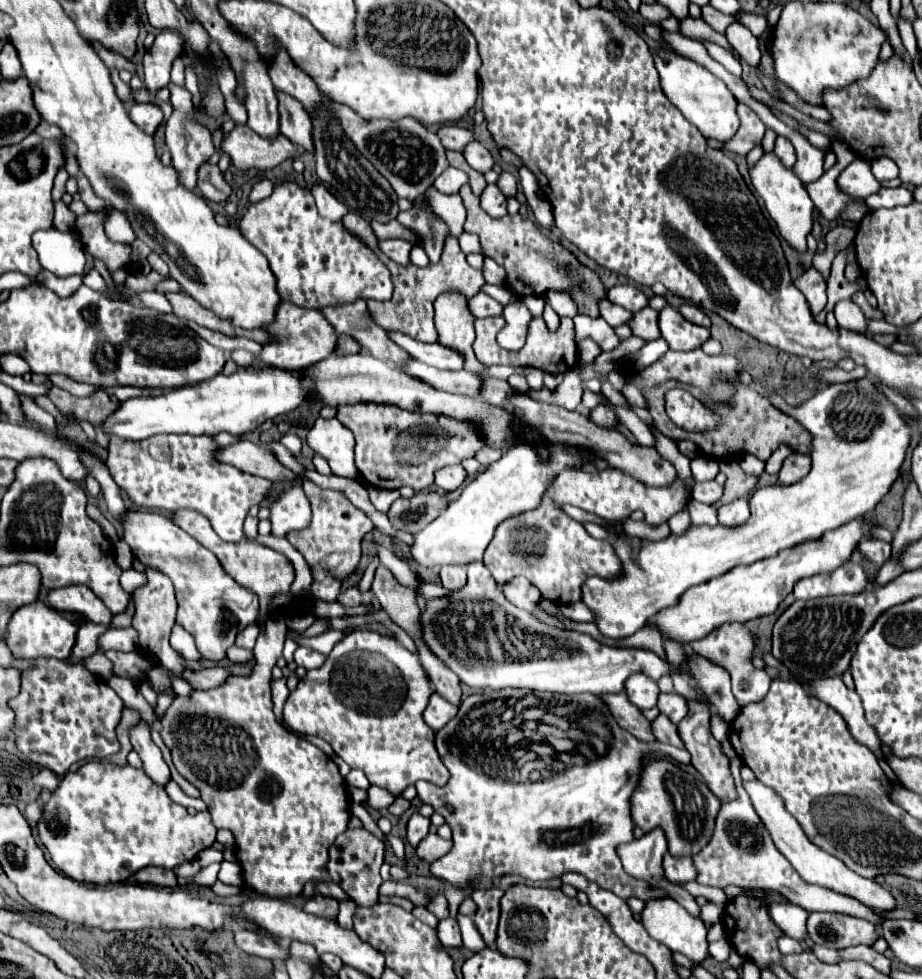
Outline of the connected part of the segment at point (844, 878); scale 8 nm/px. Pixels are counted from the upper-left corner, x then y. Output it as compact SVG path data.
M755 779L755 781L749 781L749 783L743 783L743 787L745 787L745 791L749 793L751 803L753 803L757 815L761 817L761 821L763 821L765 827L767 827L767 831L771 833L777 849L789 859L789 863L793 865L793 869L797 869L799 877L801 877L805 883L809 883L809 885L819 885L819 887L827 887L827 889L837 891L837 893L841 893L841 895L849 895L849 897L853 897L853 899L869 905L869 907L877 907L877 909L881 909L881 911L893 909L895 899L893 899L893 895L891 895L887 889L883 889L879 883L875 883L875 881L871 881L871 879L859 877L859 875L853 873L849 867L845 867L843 861L839 861L837 857L829 855L829 853L823 851L821 847L813 845L813 843L807 839L807 835L803 833L803 829L801 829L801 825L797 823L797 819L795 819L791 813L785 811L781 797L777 797L777 793L775 793L771 787L761 785L757 779Z

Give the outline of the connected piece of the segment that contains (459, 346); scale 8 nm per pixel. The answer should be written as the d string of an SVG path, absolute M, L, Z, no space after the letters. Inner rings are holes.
M443 293L435 301L435 327L439 333L437 343L453 347L465 359L465 371L481 371L483 365L473 355L473 315L467 309L467 299L459 293Z

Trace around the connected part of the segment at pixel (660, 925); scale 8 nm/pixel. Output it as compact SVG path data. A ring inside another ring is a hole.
M661 899L661 901L651 901L647 903L647 907L643 909L643 925L649 931L649 935L653 939L657 939L659 943L667 945L671 951L683 953L685 957L689 957L695 963L703 963L707 961L709 949L707 949L707 927L701 919L695 919L693 915L687 913L685 907L681 907L675 899Z

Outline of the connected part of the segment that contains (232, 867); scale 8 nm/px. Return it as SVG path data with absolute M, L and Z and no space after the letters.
M223 861L223 863L221 863L221 869L219 869L219 881L227 883L227 885L237 885L237 887L241 887L241 885L243 885L241 867L239 867L237 863L227 863L227 861Z

